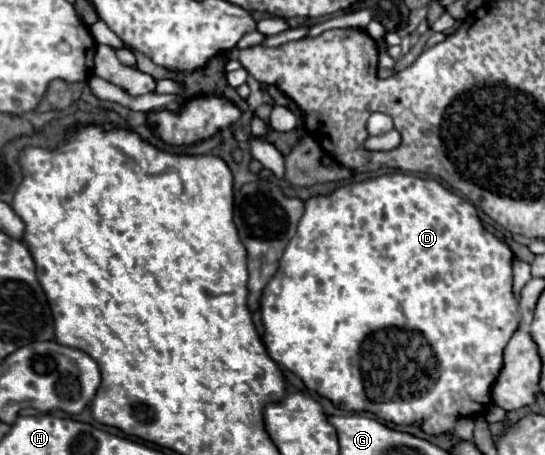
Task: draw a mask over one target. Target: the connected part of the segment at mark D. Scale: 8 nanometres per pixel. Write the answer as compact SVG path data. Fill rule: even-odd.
M405 173L381 175L363 183L351 183L331 195L311 197L299 221L295 237L283 251L275 277L267 283L261 297L261 321L265 325L265 347L269 357L293 371L311 391L333 401L337 409L369 411L379 419L397 425L423 421L425 433L453 433L457 417L483 413L491 403L491 383L503 367L503 347L521 321L517 301L513 299L513 251L495 235L483 229L475 207L463 197L451 193L435 179L421 179Z

